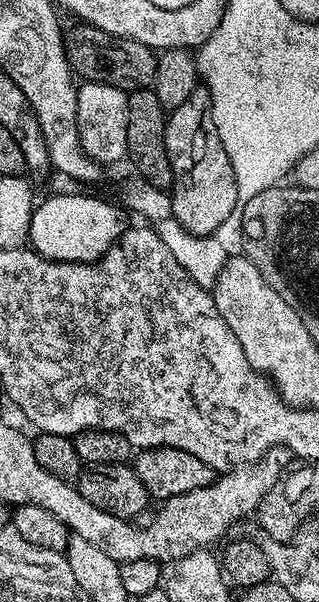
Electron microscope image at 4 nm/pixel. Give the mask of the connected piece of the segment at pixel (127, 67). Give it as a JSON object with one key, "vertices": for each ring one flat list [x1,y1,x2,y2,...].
{"vertices":[[76,23,73,26,63,36,66,59,77,78,106,83,125,91,146,89,153,84,157,60,153,49,142,43,134,43,134,39,110,35,106,31,95,29,93,25]]}

